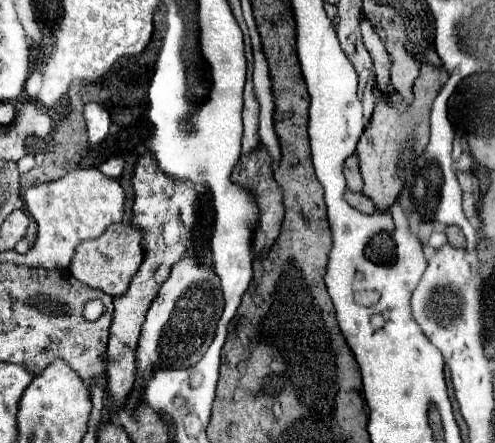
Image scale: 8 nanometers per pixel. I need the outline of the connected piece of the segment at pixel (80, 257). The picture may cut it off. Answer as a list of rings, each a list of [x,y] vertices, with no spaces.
[[[119,222],[115,226],[109,226],[105,230],[105,234],[101,234],[99,238],[83,242],[75,250],[75,256],[71,260],[69,270],[85,286],[91,286],[91,288],[101,290],[101,292],[111,294],[111,296],[123,296],[127,292],[127,288],[129,288],[131,278],[139,270],[141,262],[143,262],[141,230],[135,228],[133,224]]]

